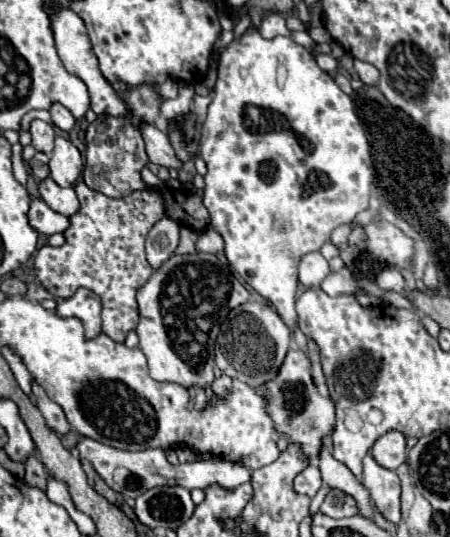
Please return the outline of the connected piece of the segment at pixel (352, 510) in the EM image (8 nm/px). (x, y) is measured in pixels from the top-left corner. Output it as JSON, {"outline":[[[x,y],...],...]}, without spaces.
{"outline":[[[332,489],[332,491],[326,495],[326,499],[324,499],[320,511],[322,511],[324,515],[328,515],[328,517],[334,517],[334,519],[352,517],[352,515],[358,513],[354,499],[352,499],[350,495],[346,495],[346,493],[338,491],[338,489]]]}

